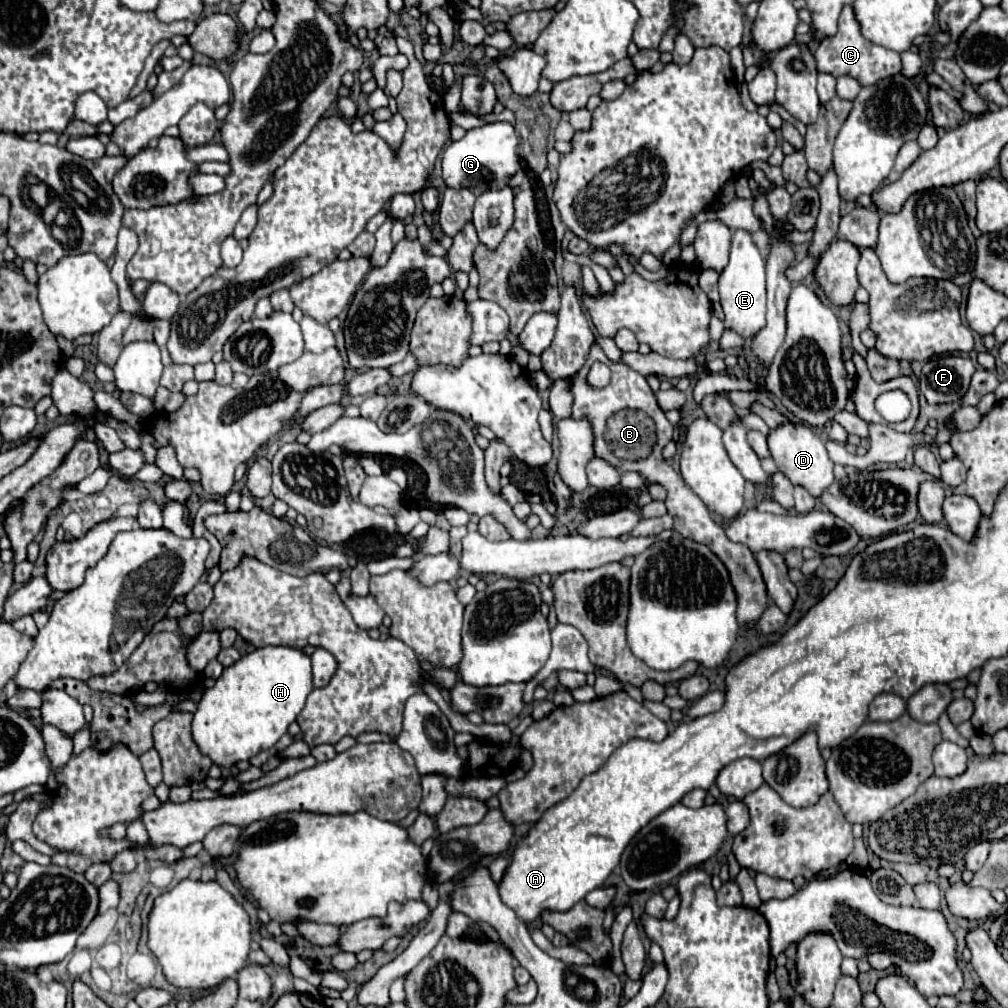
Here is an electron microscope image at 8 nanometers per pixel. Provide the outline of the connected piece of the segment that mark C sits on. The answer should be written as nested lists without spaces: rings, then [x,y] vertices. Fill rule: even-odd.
[[[845,6],[841,16],[839,16],[839,30],[835,36],[825,38],[819,42],[819,48],[815,50],[815,60],[817,60],[817,70],[827,72],[835,78],[839,76],[851,76],[855,78],[861,86],[867,84],[877,84],[879,80],[887,76],[895,76],[901,70],[901,58],[897,52],[877,46],[869,42],[867,38],[861,36],[859,22],[855,20],[855,12],[851,6]]]

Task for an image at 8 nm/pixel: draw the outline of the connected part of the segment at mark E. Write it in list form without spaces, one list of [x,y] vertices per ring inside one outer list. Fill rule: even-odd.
[[[735,230],[735,234],[733,234],[731,258],[719,276],[719,294],[721,294],[723,312],[725,312],[725,328],[737,332],[741,338],[753,338],[759,330],[765,328],[765,262],[761,258],[757,246],[751,240],[751,234],[747,234],[745,230]]]

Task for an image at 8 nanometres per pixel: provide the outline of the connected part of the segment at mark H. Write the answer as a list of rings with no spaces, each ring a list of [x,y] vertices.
[[[289,646],[257,648],[225,668],[215,686],[203,692],[193,714],[191,736],[199,752],[209,756],[213,764],[231,768],[275,746],[303,710],[311,690],[309,656]]]

